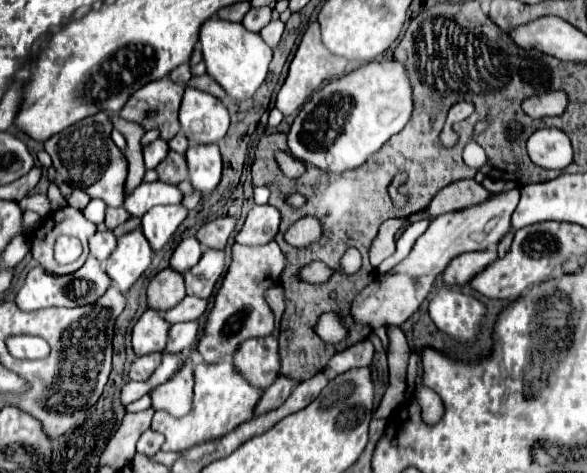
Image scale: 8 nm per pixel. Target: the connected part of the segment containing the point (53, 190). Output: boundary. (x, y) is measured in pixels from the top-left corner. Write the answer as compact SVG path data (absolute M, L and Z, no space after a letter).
M51 182L50 187L48 187L48 193L46 193L46 197L48 197L50 205L52 205L52 211L58 211L60 207L64 207L64 205L66 205L66 199L62 197L62 193L60 193L58 185L58 182Z

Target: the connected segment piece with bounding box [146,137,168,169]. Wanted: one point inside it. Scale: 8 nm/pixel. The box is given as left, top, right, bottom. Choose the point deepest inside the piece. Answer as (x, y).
(159, 149)

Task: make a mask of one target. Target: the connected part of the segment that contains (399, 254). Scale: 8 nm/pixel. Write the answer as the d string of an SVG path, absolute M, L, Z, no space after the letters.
M422 219L422 221L416 221L416 223L412 223L400 237L398 237L398 241L396 241L396 251L394 251L394 255L392 257L388 257L388 259L384 259L378 267L376 267L376 271L378 273L386 273L388 269L392 269L392 267L396 267L408 253L410 253L410 249L412 249L412 245L416 243L416 239L428 229L428 223L430 221L426 221L426 219Z

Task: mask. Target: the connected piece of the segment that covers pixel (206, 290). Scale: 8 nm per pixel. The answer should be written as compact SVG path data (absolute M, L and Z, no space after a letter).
M206 249L204 255L200 257L200 263L196 263L192 271L184 273L186 293L196 295L200 299L208 299L224 269L226 269L224 253L218 249Z

